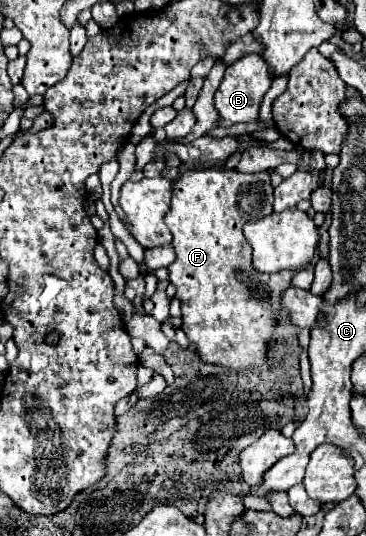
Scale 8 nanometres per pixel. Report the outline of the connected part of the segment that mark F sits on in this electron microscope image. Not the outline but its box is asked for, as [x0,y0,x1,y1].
[164,165,296,369]

